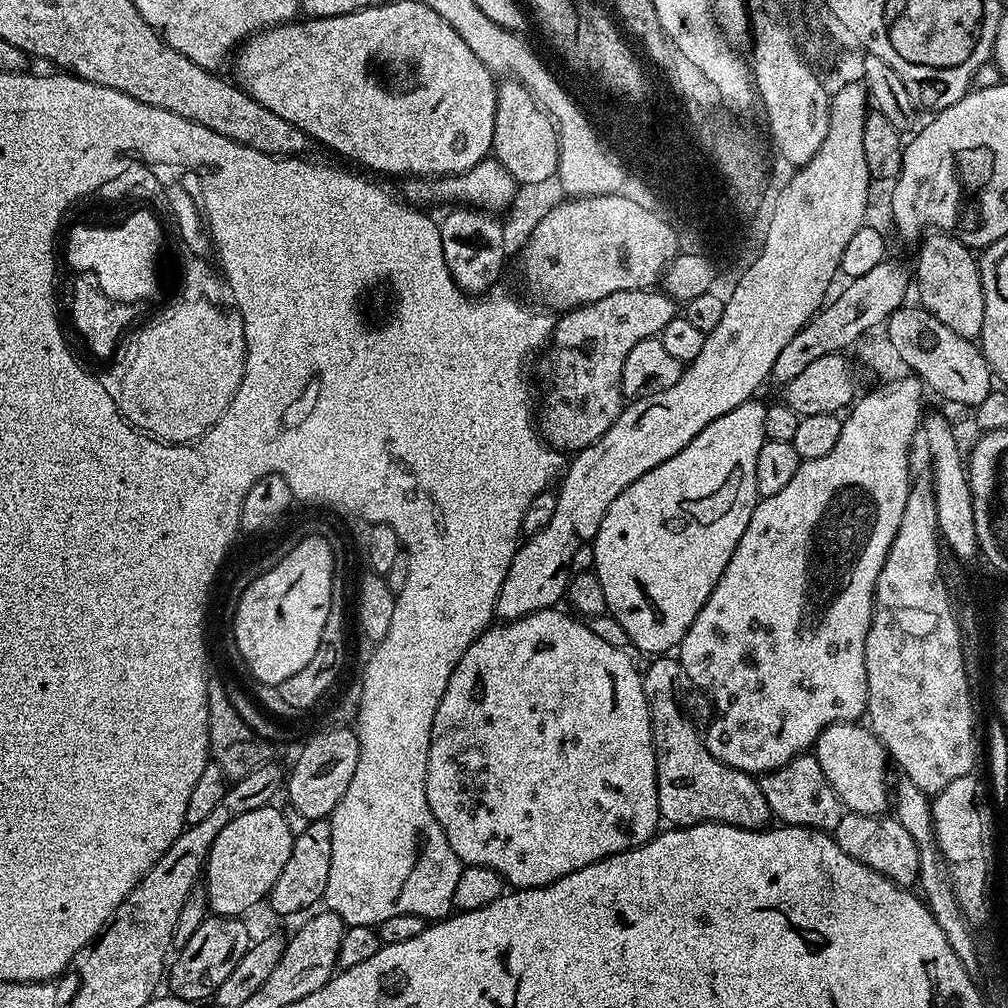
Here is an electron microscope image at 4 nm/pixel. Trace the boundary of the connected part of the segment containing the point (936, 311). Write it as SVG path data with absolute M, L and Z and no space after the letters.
M928 234L919 241L920 253L916 256L914 288L920 291L919 303L942 326L950 326L954 334L975 341L982 330L984 295L980 281L980 265L973 249L967 248L955 235Z

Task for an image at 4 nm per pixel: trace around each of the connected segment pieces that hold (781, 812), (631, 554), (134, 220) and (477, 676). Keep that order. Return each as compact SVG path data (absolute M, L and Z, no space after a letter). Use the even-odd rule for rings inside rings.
M801 754L795 756L773 772L759 777L762 794L766 794L766 802L770 806L772 816L781 825L802 826L803 828L820 828L831 833L842 822L846 811L840 803L838 794L830 786L826 774L822 774L822 766L816 761L815 755Z
M753 398L742 402L742 406L734 406L734 410L730 410L730 414L722 414L722 418L710 422L710 426L703 428L686 447L678 450L678 454L674 454L674 458L666 458L666 462L654 466L654 470L642 474L642 478L638 478L633 484L626 486L622 490L622 494L618 494L618 498L614 498L614 502L610 502L610 506L598 526L598 534L591 545L594 552L594 571L598 582L602 582L602 590L606 594L607 615L613 616L618 622L618 626L622 626L622 630L626 630L635 651L668 654L679 645L684 635L690 630L694 618L698 618L698 610L702 610L702 606L706 606L714 586L718 586L738 542L742 542L742 534L746 534L746 525L750 523L750 514L754 514L758 499L756 495L758 450L762 450L766 439L764 435L766 407L763 403L759 404L758 401L759 399Z
M148 212L134 214L126 218L126 222L117 225L86 222L72 232L72 244L68 244L68 252L72 252L72 264L76 264L76 268L92 268L96 276L101 276L102 290L107 296L121 304L136 306L142 300L140 291L144 288L144 280L159 281L162 276L159 268L160 240L156 237L156 231L158 227ZM116 268L120 268L117 276Z
M559 607L538 610L529 616L501 623L499 625L501 628L496 628L497 626L485 628L479 638L468 647L466 654L462 654L462 658L458 658L458 666L454 666L454 670L450 674L450 682L446 682L442 702L438 702L438 710L434 714L434 726L430 730L430 750L426 770L426 802L430 802L430 810L434 810L434 818L438 818L438 826L442 826L442 834L446 834L446 842L450 842L450 850L454 850L454 854L458 854L460 863L465 866L477 864L494 870L504 879L505 885L511 886L513 889L541 888L582 866L590 866L607 856L646 844L657 835L656 823L661 823L662 820L658 806L658 786L656 785L656 747L652 744L652 719L648 713L648 699L644 693L644 677L641 669L639 667L636 669L635 662L628 657L629 653L625 649L610 646L610 642L598 638L598 634L594 634L594 630L590 630L587 623L581 622L575 615L569 614L567 611L565 611L566 613L560 611Z

